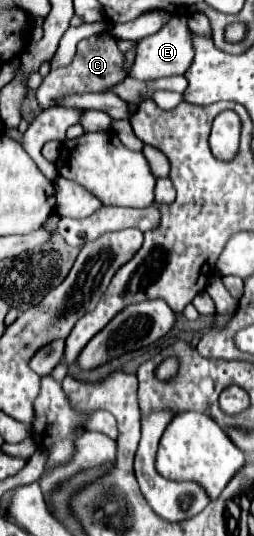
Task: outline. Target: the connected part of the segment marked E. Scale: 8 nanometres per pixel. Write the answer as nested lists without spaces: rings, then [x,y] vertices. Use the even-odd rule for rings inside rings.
[[[173,17],[169,25],[165,25],[161,31],[153,33],[151,37],[145,37],[137,45],[137,57],[129,71],[129,77],[139,81],[157,81],[161,77],[171,75],[183,75],[193,61],[193,47],[189,37],[189,27],[185,17]]]

